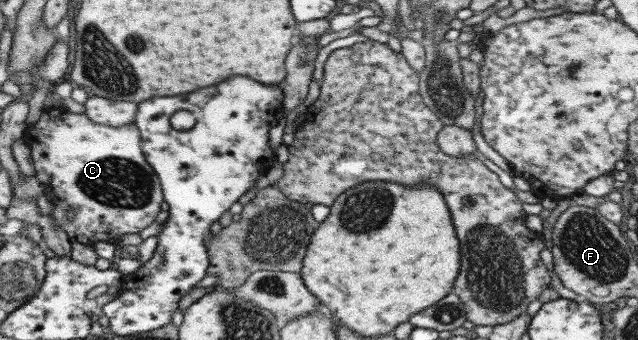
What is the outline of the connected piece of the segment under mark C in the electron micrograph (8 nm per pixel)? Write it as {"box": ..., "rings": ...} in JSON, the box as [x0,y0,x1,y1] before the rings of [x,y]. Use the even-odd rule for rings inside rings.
{"box":[20,107,163,245],"rings":[[[50,107],[43,110],[40,114],[39,121],[32,124],[27,124],[27,128],[20,137],[20,141],[26,143],[30,148],[31,162],[34,170],[34,177],[43,185],[44,194],[49,197],[54,208],[50,215],[53,222],[69,237],[70,241],[78,241],[84,245],[91,245],[94,242],[116,242],[121,235],[126,233],[138,233],[147,225],[155,221],[156,215],[160,213],[163,207],[163,195],[159,186],[159,179],[153,172],[153,169],[148,165],[148,162],[143,158],[141,150],[141,139],[137,127],[134,123],[121,125],[118,127],[110,127],[107,125],[92,123],[84,114],[70,113],[63,107]]]}

